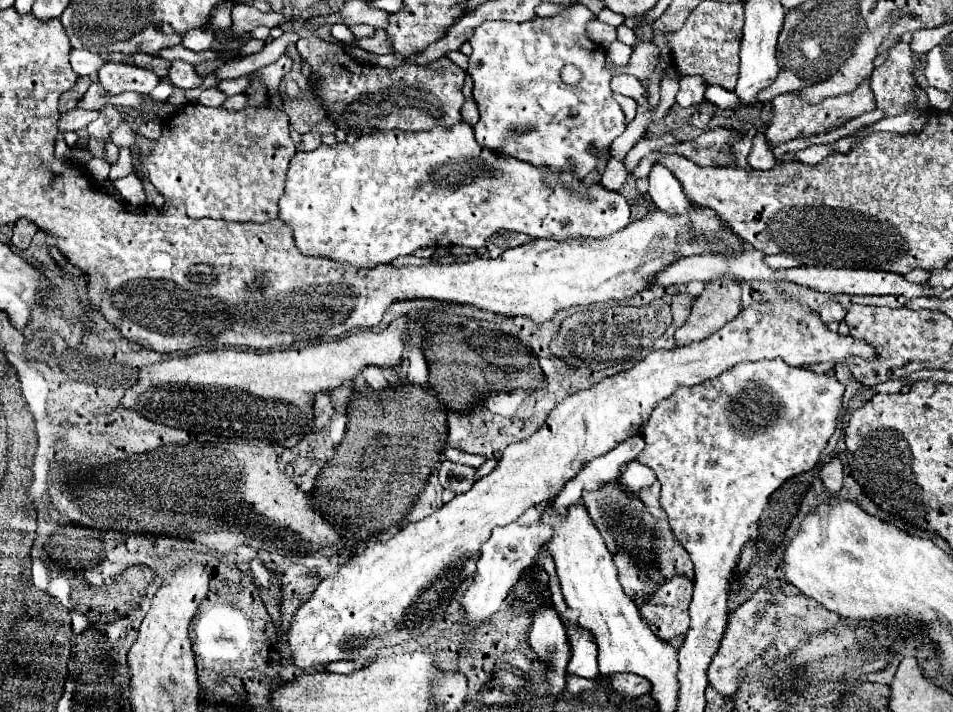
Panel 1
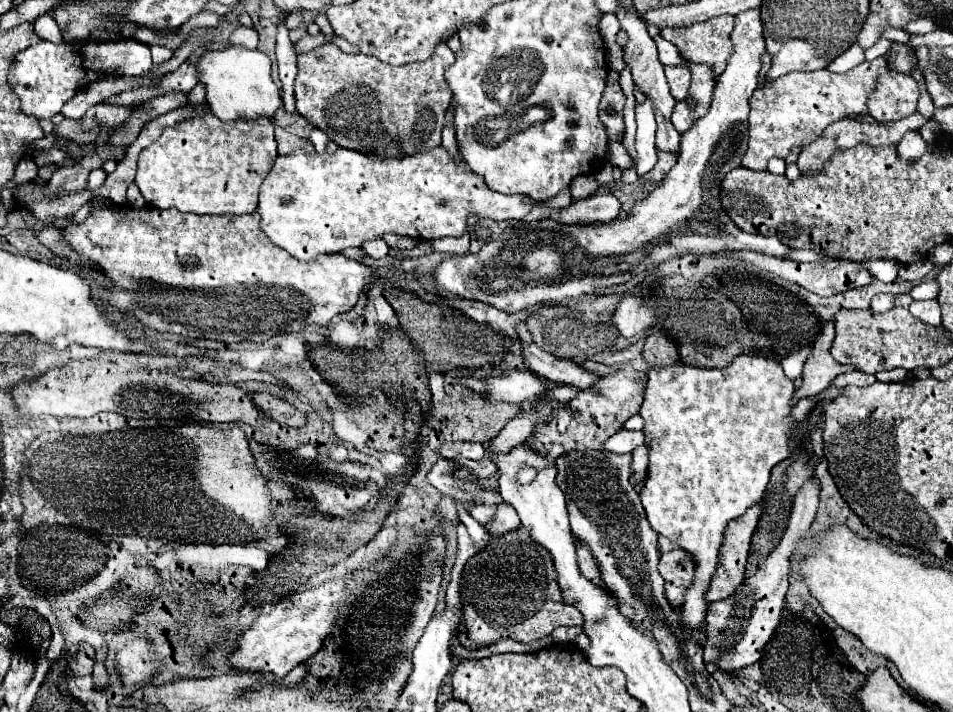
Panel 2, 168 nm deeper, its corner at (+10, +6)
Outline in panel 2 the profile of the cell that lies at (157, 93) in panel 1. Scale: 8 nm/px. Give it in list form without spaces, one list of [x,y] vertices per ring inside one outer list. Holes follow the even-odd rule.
[[[136,40],[120,42],[84,42],[72,46],[56,46],[52,42],[40,42],[22,50],[16,56],[16,64],[8,76],[16,94],[22,100],[22,110],[36,118],[52,118],[62,106],[86,84],[104,76],[146,76],[152,70],[150,48]]]

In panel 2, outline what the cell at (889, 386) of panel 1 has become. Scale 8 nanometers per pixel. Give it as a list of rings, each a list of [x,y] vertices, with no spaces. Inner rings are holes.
[[[854,370],[854,372],[846,372],[846,374],[840,374],[832,386],[868,386],[876,382],[876,378],[872,374],[864,374],[860,370]]]

